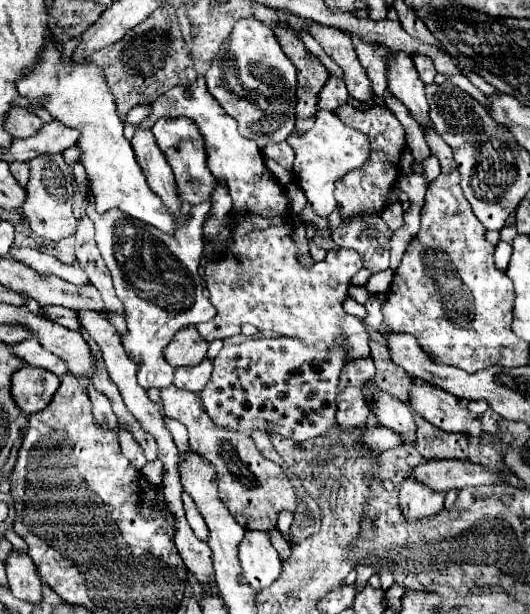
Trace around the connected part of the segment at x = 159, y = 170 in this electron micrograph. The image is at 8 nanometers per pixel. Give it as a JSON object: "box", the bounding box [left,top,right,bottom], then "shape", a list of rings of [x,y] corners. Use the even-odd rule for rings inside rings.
{"box":[130,127,184,223],"shape":[[[138,127],[130,143],[136,153],[138,165],[142,167],[148,179],[148,185],[152,187],[152,191],[156,191],[156,195],[160,195],[160,199],[164,199],[164,203],[168,203],[168,207],[172,207],[172,213],[182,223],[184,221],[180,213],[182,203],[180,199],[176,199],[176,183],[172,183],[172,169],[164,161],[164,155],[156,145],[154,135],[150,133],[148,127]]]}

